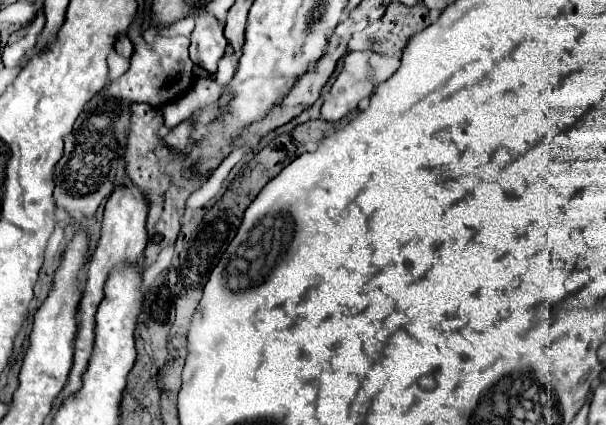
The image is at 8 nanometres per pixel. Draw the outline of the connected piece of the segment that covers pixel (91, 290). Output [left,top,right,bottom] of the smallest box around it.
[55,185,149,407]

